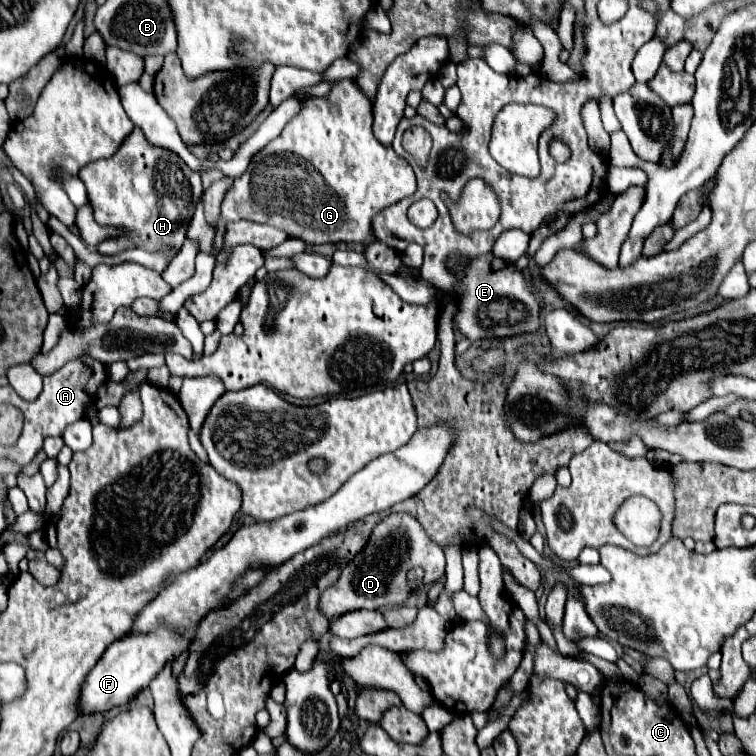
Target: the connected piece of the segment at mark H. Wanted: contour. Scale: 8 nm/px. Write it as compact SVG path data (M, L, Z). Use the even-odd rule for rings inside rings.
M134 127L112 157L88 163L80 169L78 177L88 189L96 221L100 225L122 229L120 237L98 245L102 255L118 255L126 247L140 247L152 253L182 247L202 195L200 175L192 171L176 153L150 145L140 127Z

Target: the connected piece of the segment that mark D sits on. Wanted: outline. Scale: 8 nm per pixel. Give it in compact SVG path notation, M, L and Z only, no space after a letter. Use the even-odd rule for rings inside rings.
M390 513L372 529L368 545L342 569L336 585L322 593L320 609L326 619L330 619L352 609L382 609L404 605L418 583L426 585L444 577L444 565L444 551L428 541L428 533L424 533L422 525L414 521L412 515ZM418 567L424 569L424 577L420 581L410 581L408 571Z

